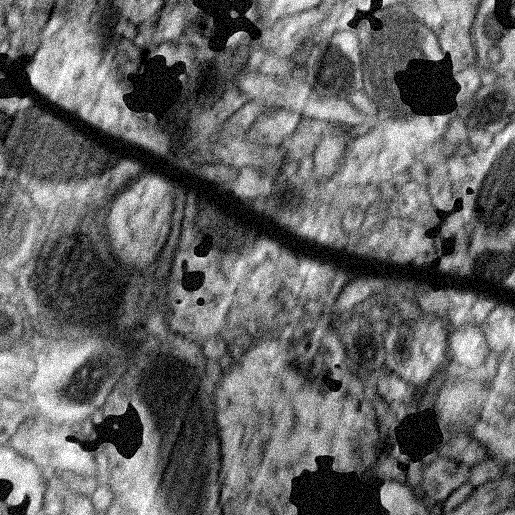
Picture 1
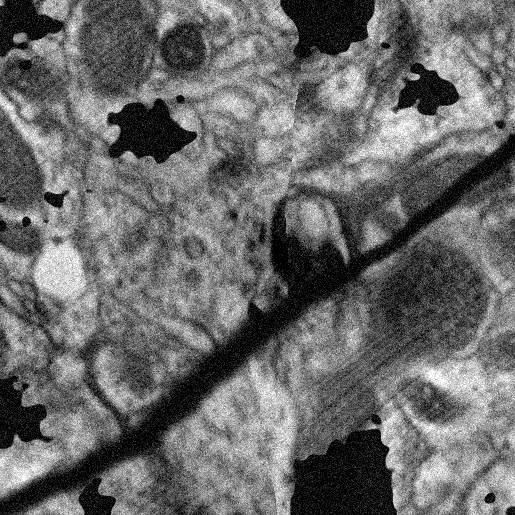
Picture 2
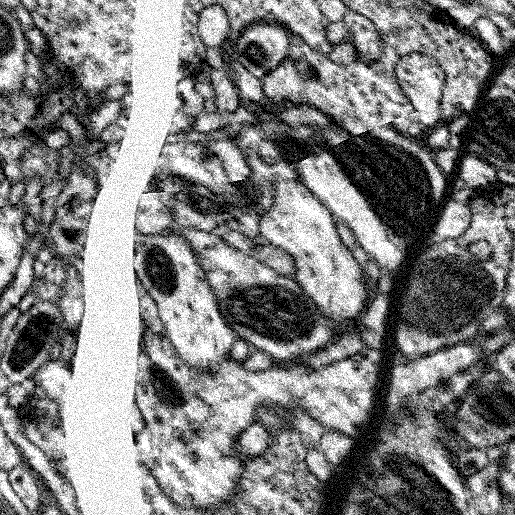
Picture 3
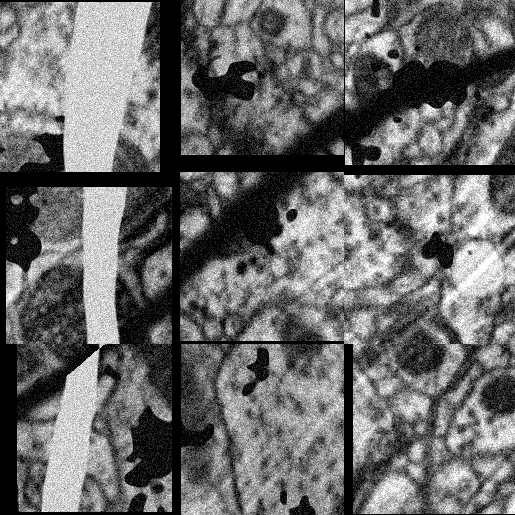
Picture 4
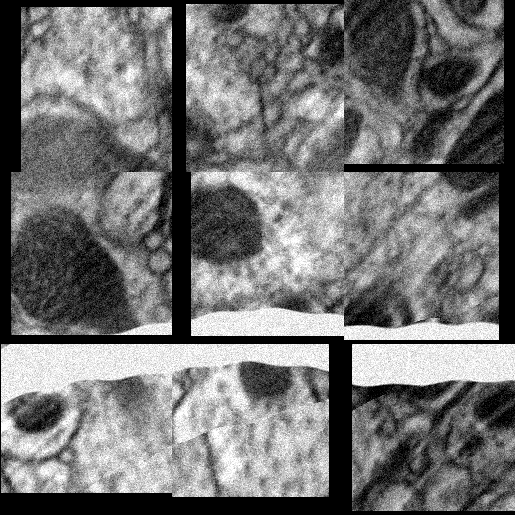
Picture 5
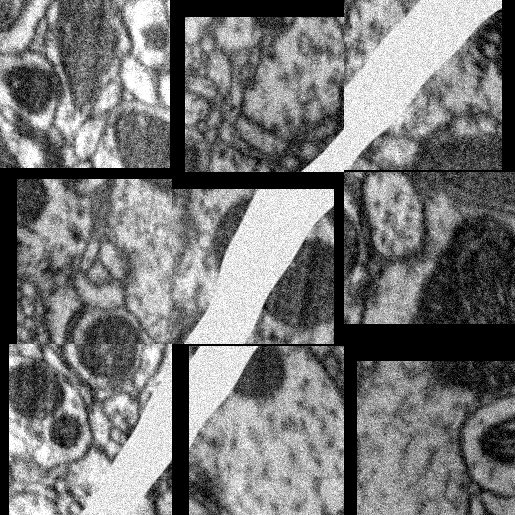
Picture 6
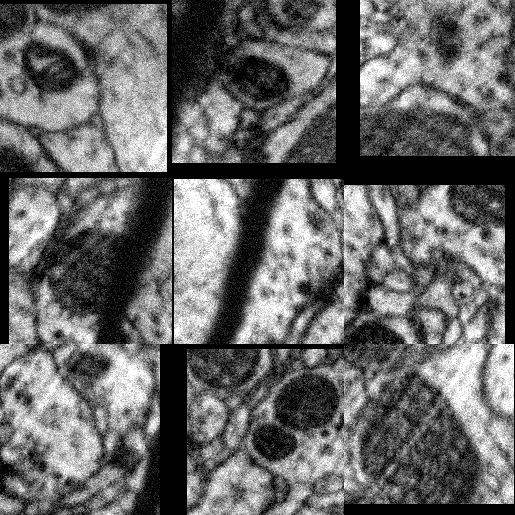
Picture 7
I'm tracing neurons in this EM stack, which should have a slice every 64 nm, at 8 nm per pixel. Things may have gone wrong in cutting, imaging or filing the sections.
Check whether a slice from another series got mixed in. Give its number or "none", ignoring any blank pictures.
3

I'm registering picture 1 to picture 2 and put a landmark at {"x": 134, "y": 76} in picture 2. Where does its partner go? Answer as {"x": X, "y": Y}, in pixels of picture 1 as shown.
{"x": 379, "y": 101}

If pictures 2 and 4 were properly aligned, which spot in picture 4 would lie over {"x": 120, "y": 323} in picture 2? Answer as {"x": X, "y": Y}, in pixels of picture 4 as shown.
{"x": 420, "y": 309}

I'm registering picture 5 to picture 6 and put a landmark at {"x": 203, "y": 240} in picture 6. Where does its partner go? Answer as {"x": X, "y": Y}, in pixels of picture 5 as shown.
{"x": 276, "y": 225}

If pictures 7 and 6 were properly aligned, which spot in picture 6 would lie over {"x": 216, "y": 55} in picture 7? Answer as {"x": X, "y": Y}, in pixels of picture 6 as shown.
{"x": 67, "y": 69}

